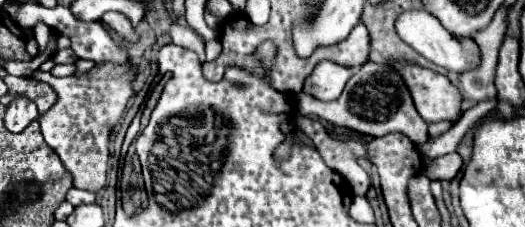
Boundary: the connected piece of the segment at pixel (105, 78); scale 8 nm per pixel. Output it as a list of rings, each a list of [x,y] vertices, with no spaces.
[[[128,61],[128,69],[116,69],[116,65],[96,65],[94,69],[90,69],[84,75],[72,75],[72,77],[54,77],[52,73],[44,73],[44,71],[34,71],[32,77],[40,79],[44,83],[48,83],[56,93],[58,93],[58,101],[56,105],[46,111],[44,115],[38,117],[38,123],[42,127],[42,137],[44,141],[56,151],[56,155],[60,157],[64,169],[72,175],[72,185],[76,189],[86,189],[86,191],[100,191],[106,185],[106,169],[108,169],[108,147],[112,141],[112,133],[114,127],[118,125],[118,121],[122,119],[126,105],[130,101],[130,97],[134,95],[134,79],[138,75],[138,67]]]

